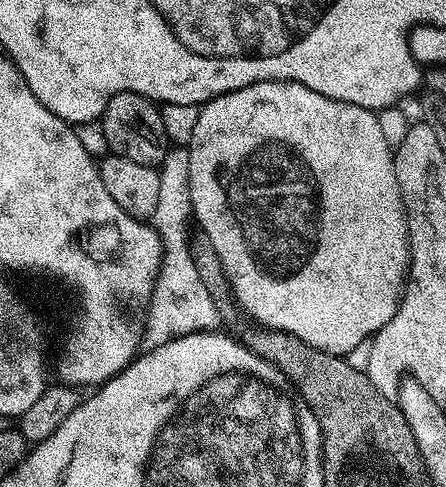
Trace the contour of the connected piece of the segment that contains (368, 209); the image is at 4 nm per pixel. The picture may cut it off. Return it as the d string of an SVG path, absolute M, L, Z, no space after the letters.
M291 81L251 83L237 91L214 97L203 104L194 125L193 136L187 144L190 153L190 197L192 213L199 230L204 231L222 263L226 281L232 289L237 308L244 311L261 328L285 331L331 355L351 356L355 347L363 348L376 332L394 317L404 294L408 278L408 214L404 211L402 193L396 180L396 166L392 160L394 149L386 145L375 111L346 101L322 97L314 89Z

